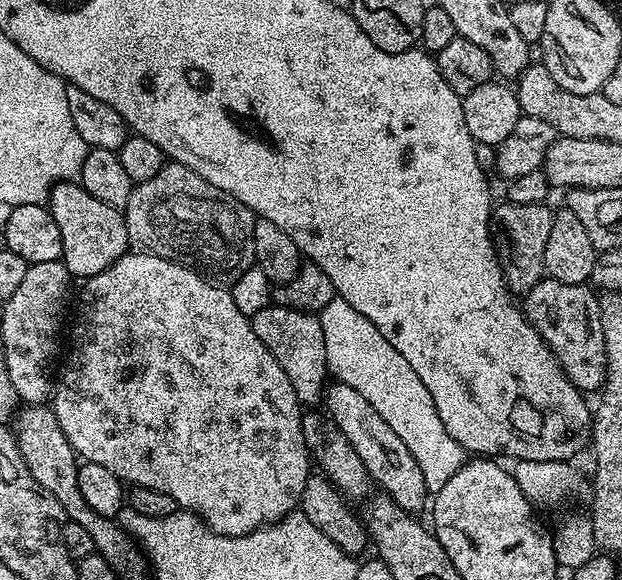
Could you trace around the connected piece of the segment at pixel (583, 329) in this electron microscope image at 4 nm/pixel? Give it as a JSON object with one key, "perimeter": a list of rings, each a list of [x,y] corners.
{"perimeter":[[[544,278],[531,292],[525,293],[524,300],[526,319],[554,351],[564,374],[578,391],[590,394],[593,388],[601,389],[606,378],[606,343],[595,289],[589,283],[569,284]]]}

